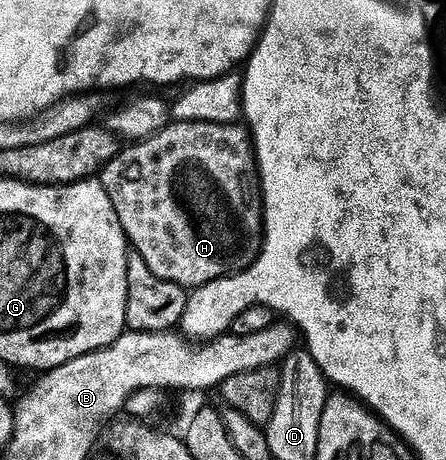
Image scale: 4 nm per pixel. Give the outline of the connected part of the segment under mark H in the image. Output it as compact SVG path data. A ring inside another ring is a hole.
M173 121L151 138L137 141L127 145L103 167L98 179L103 189L110 195L110 202L118 213L119 222L125 234L128 236L129 245L142 256L144 262L152 274L170 283L176 283L184 289L195 290L216 281L220 277L229 276L248 268L256 261L257 254L263 244L263 207L260 198L254 189L255 175L254 149L251 144L251 135L240 124L216 124L216 123L182 123Z

